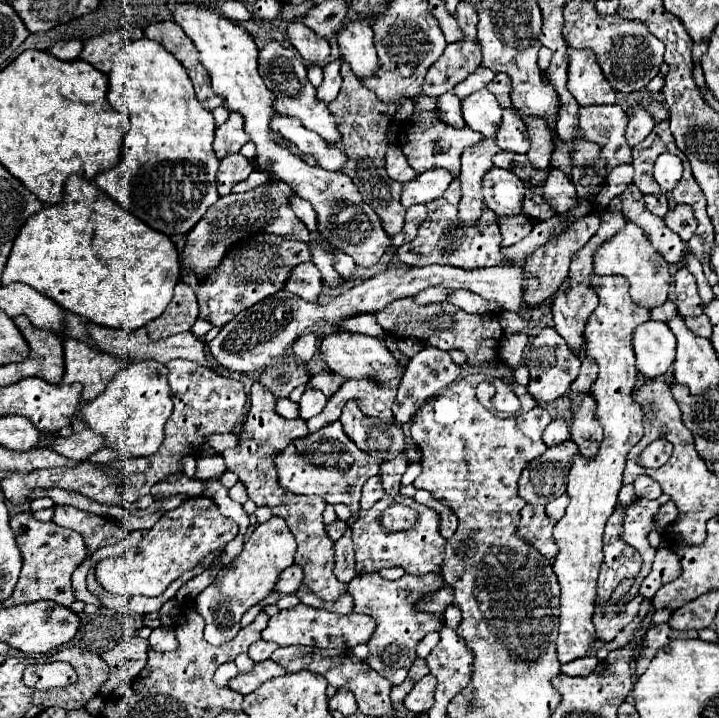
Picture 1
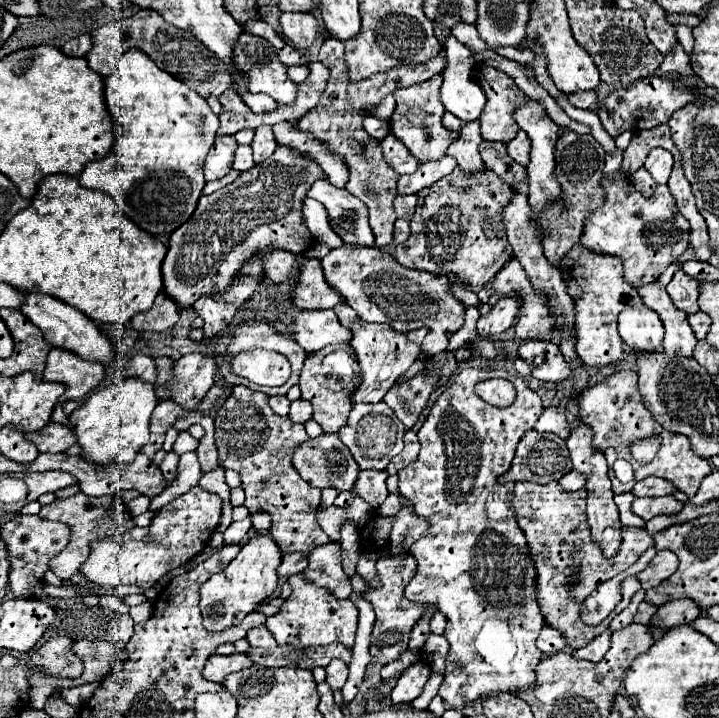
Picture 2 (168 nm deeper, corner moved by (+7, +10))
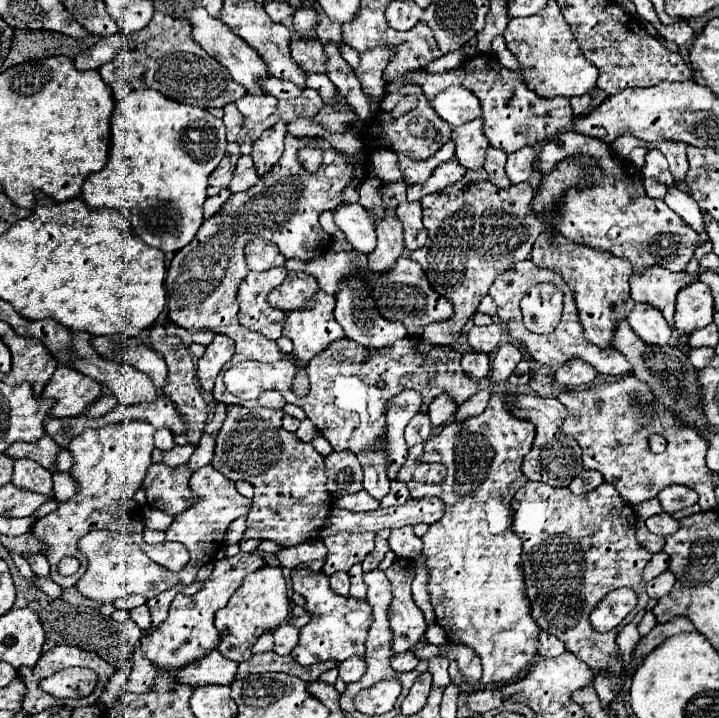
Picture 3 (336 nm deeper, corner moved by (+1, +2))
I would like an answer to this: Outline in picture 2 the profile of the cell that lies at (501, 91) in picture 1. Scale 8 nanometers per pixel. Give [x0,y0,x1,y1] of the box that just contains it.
[477,64,525,144]

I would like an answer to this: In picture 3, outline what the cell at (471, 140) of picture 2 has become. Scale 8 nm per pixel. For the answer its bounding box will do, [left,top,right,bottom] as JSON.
[451,116,489,170]

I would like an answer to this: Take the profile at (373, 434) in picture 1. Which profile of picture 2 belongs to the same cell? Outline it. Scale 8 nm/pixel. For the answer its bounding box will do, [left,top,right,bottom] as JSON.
[339,402,405,470]

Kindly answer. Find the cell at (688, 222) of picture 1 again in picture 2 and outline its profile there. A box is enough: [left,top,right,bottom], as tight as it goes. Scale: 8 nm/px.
[581,174,689,288]

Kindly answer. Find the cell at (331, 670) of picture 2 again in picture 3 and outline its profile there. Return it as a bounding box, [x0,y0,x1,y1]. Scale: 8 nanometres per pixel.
[339,656,367,684]

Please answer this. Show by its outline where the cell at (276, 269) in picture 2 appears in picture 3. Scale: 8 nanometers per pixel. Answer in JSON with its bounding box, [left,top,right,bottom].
[245,238,285,272]

